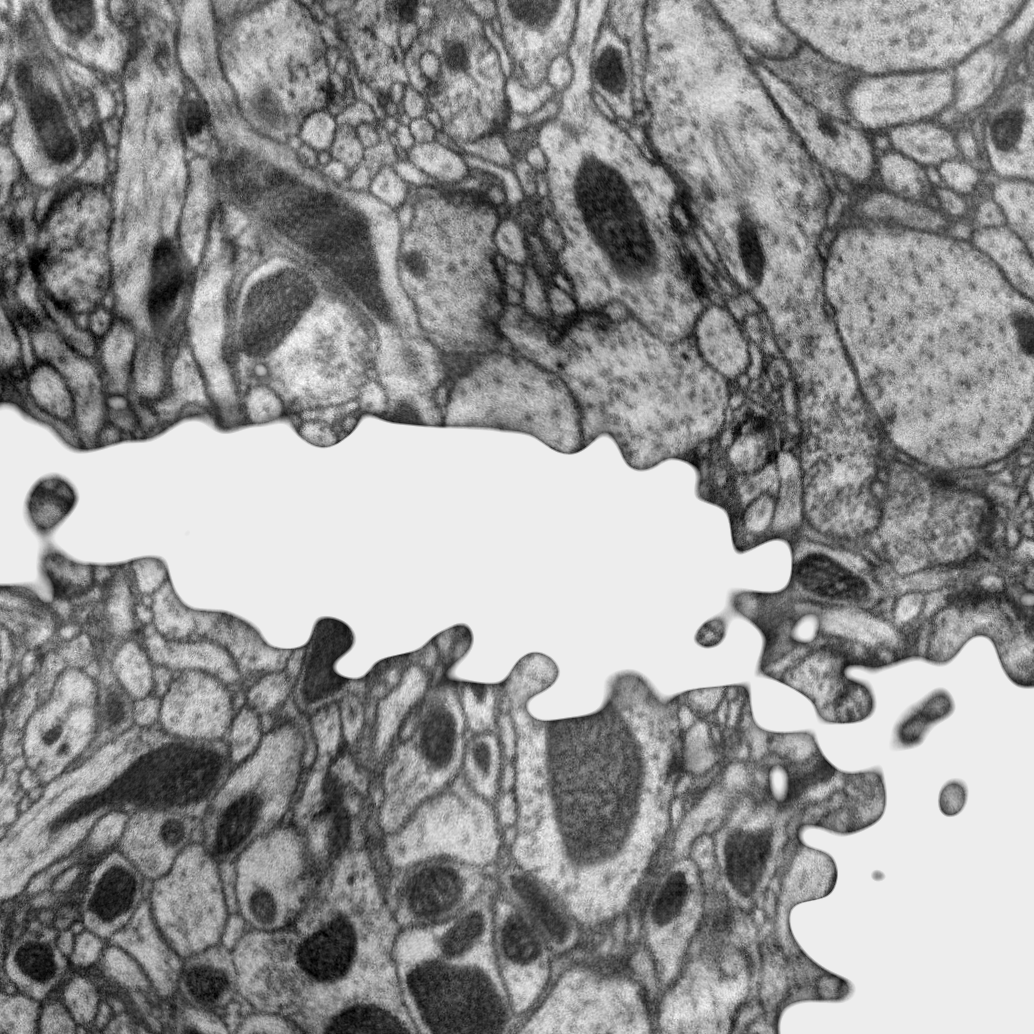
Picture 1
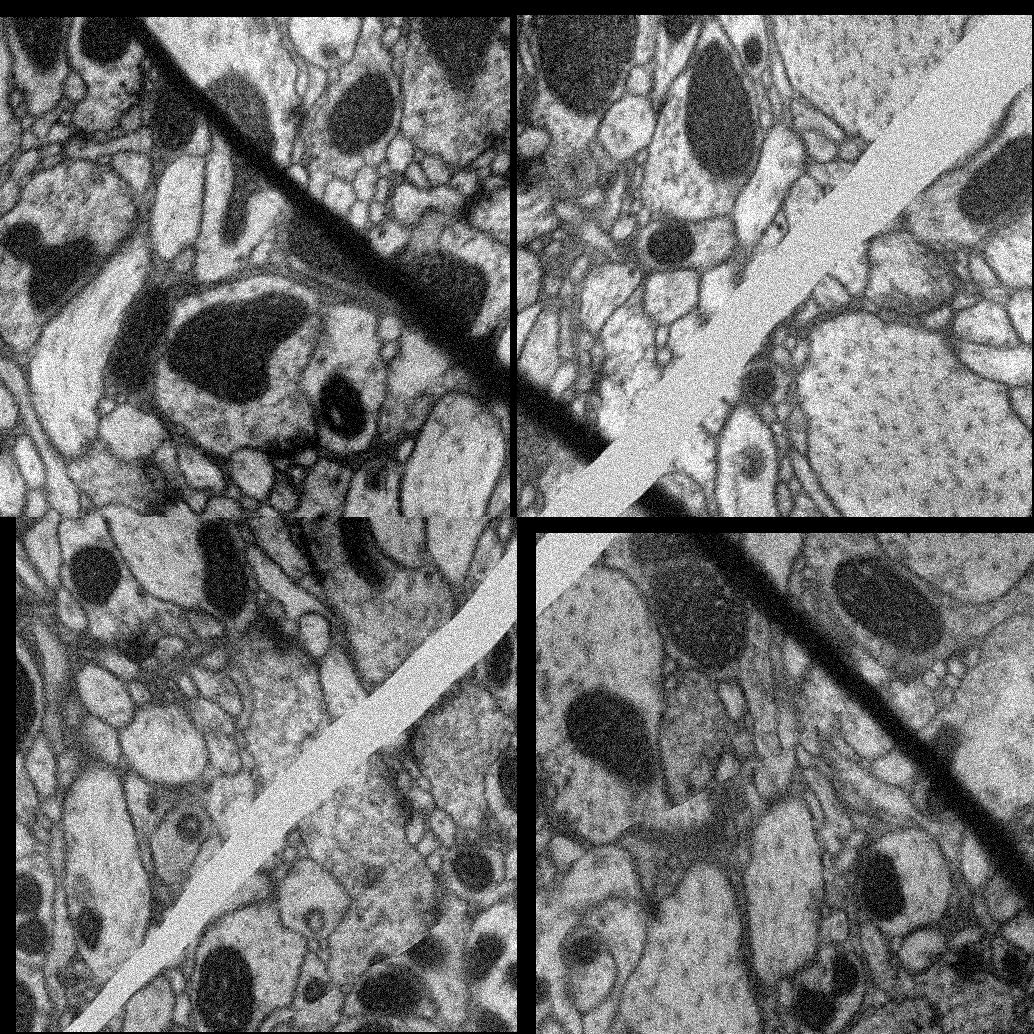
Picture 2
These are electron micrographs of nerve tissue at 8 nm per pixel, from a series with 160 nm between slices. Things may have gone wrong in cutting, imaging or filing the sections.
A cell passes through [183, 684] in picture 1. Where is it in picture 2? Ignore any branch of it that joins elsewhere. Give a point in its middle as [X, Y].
[164, 745]

